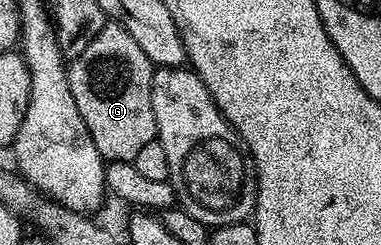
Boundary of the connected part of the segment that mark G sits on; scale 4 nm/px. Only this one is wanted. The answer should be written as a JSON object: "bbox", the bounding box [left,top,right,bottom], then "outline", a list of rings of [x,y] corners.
{"bbox":[67,22,156,163],"outline":[[[110,22],[99,37],[68,64],[67,70],[71,97],[75,97],[79,117],[83,117],[83,125],[87,125],[87,133],[91,133],[91,141],[95,141],[95,149],[99,149],[102,159],[131,163],[143,145],[156,140],[155,109],[151,109],[155,65],[147,53],[139,49],[139,41],[135,41],[127,29]]]}

